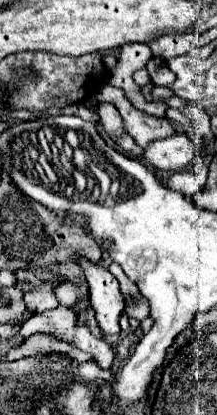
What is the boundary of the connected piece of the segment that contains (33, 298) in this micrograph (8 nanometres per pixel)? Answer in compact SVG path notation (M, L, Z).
M48 281L40 291L36 291L36 293L26 293L26 295L24 295L26 309L32 311L32 313L42 313L42 311L46 311L46 309L54 309L54 307L58 305L58 301L56 301L56 297L52 295L52 287L54 287L54 283Z

